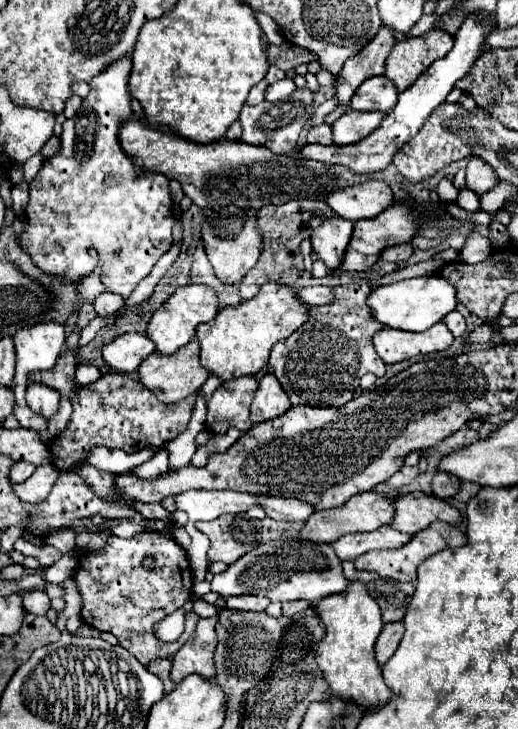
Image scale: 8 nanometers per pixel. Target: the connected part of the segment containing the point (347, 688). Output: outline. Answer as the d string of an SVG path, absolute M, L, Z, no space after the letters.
M351 582L343 594L327 596L315 604L317 614L325 624L325 636L317 644L315 660L323 670L323 678L331 690L331 696L349 698L365 712L381 708L391 698L391 688L383 682L381 668L375 662L373 646L383 628L379 604L363 590L361 582Z

